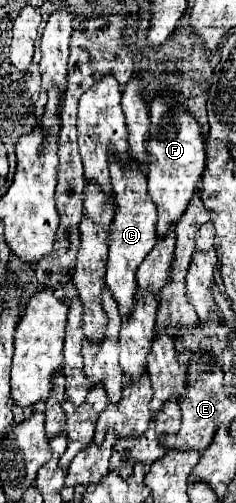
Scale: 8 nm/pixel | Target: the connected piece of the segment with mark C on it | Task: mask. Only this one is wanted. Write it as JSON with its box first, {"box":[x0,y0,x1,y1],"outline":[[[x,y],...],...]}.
{"box":[106,157,156,317],"outline":[[[114,157],[110,159],[110,177],[114,189],[114,203],[116,215],[110,225],[110,253],[108,253],[108,271],[106,271],[106,289],[112,293],[114,301],[118,303],[120,315],[128,317],[134,309],[134,295],[136,295],[136,271],[150,249],[156,245],[156,209],[146,193],[146,175],[138,165],[132,161],[122,165]]]}

